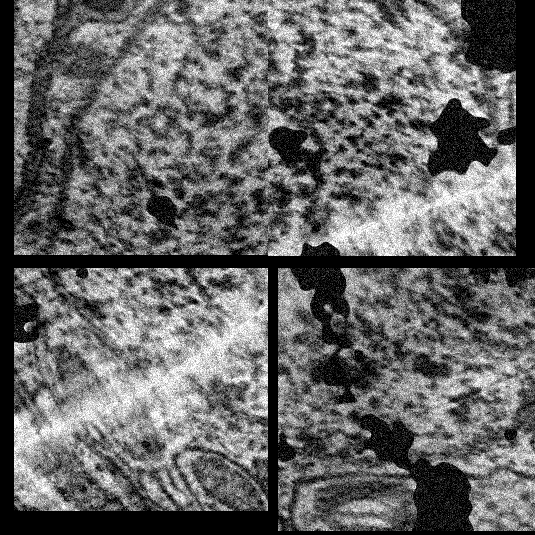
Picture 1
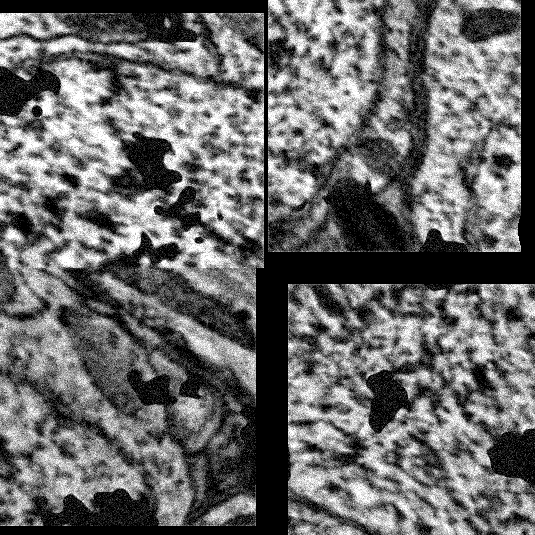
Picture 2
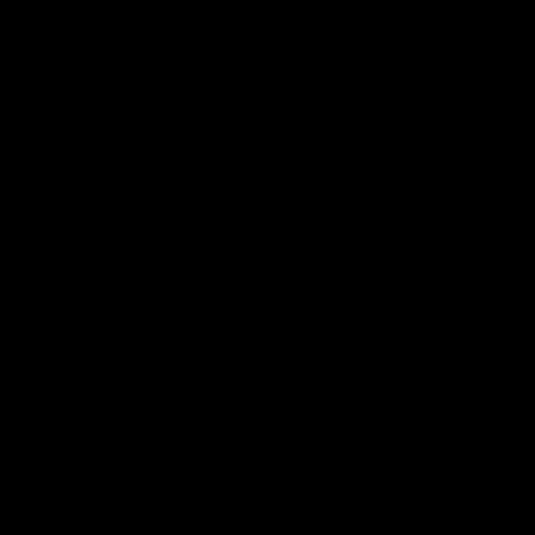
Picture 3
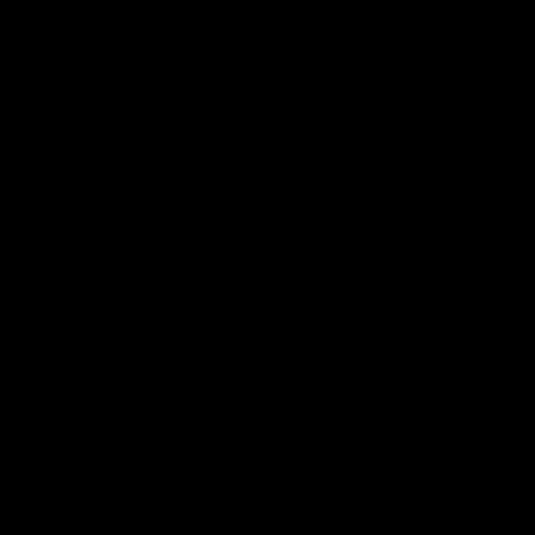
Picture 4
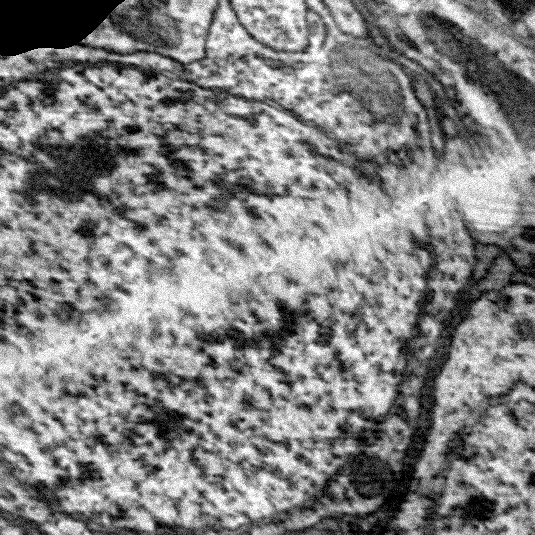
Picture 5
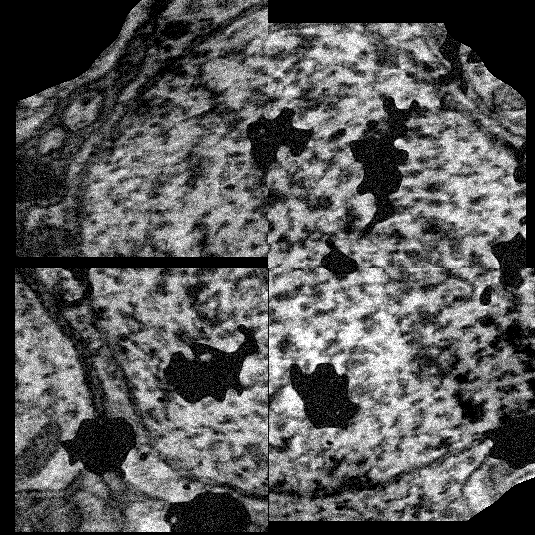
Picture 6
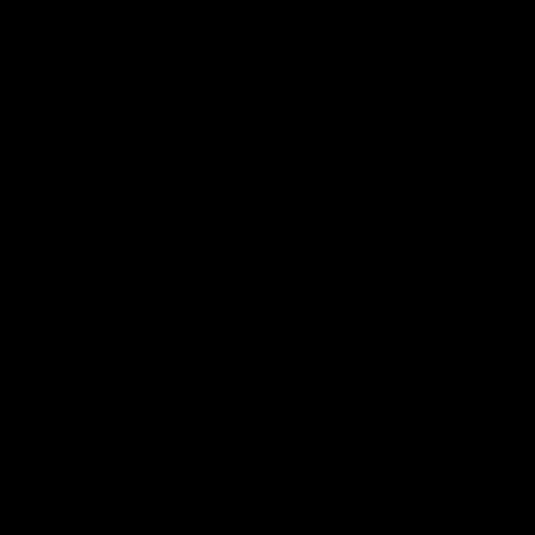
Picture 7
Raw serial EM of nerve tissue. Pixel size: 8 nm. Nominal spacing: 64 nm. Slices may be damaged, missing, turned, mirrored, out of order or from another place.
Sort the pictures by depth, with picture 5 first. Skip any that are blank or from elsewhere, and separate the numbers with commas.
5, 1, 6, 2

